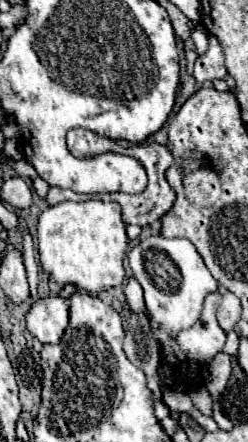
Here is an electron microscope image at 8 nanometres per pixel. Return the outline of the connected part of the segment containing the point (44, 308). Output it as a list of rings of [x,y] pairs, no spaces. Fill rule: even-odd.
[[[46,297],[32,303],[26,315],[28,331],[42,343],[58,343],[68,323],[68,299]]]

